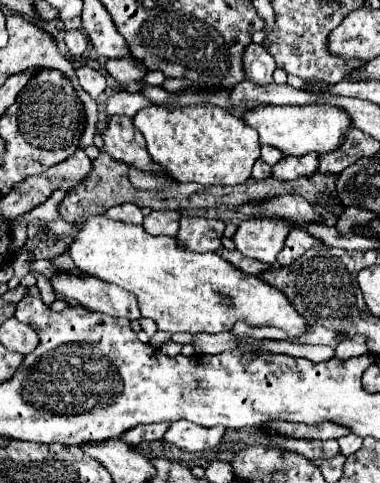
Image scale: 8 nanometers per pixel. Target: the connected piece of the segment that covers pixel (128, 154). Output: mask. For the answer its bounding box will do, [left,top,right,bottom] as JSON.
[103,115,165,173]

